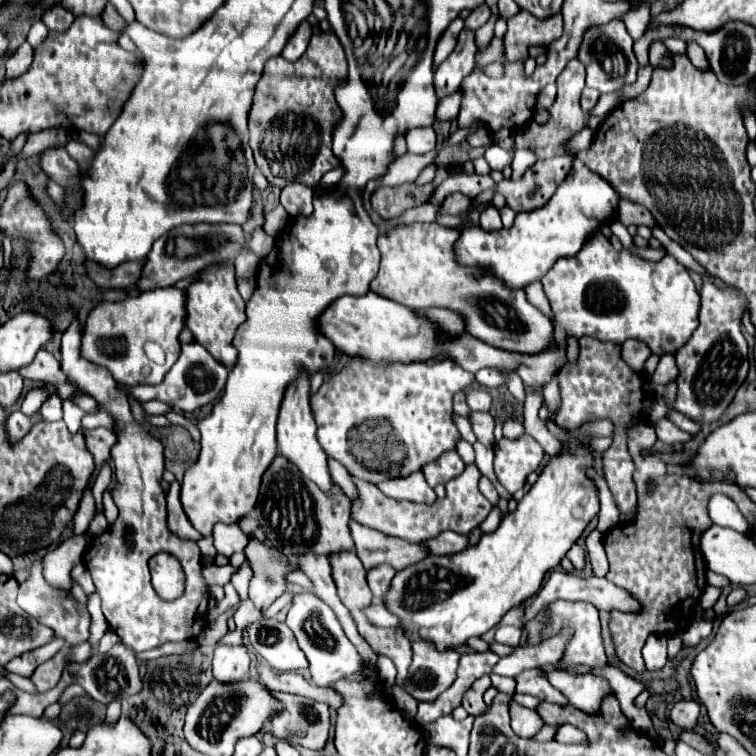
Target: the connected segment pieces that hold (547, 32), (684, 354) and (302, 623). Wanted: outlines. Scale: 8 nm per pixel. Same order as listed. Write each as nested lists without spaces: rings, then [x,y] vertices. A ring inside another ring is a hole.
[[[527,11],[507,19],[507,33],[505,33],[505,53],[513,61],[527,59],[527,47],[531,45],[549,45],[551,41],[563,35],[563,19],[555,15],[553,19],[537,19]]]
[[[703,277],[699,327],[693,331],[689,341],[675,351],[679,369],[679,393],[677,401],[673,403],[673,409],[681,411],[697,423],[719,421],[747,377],[747,341],[741,331],[741,319],[745,309],[747,301],[737,287],[721,289],[711,277]]]
[[[309,591],[293,595],[291,609],[287,613],[285,623],[291,627],[291,631],[297,637],[299,647],[305,651],[305,655],[309,659],[309,675],[315,685],[327,687],[329,683],[335,683],[339,679],[353,675],[353,671],[357,671],[357,667],[363,665],[363,659],[359,657],[353,643],[345,637],[335,613],[317,595],[309,593]]]

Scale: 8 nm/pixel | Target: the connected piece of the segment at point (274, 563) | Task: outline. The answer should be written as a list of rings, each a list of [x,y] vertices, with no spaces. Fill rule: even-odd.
[[[257,537],[249,539],[245,555],[255,573],[249,585],[249,599],[257,609],[267,609],[285,591],[283,577],[291,573],[289,557],[273,547],[267,547]]]

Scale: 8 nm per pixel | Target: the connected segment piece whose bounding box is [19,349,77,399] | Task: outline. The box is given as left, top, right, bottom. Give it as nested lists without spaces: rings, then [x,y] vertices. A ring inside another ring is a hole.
[[[41,349],[33,363],[29,367],[21,367],[19,373],[23,375],[23,379],[31,379],[31,381],[41,381],[41,383],[53,383],[57,387],[57,393],[61,399],[71,399],[73,393],[77,391],[77,387],[69,387],[65,373],[61,371],[59,361],[45,349]]]

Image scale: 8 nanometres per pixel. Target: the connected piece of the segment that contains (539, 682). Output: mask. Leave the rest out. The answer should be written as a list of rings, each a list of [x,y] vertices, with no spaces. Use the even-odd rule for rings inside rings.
[[[531,669],[531,671],[523,671],[517,679],[517,693],[529,693],[533,697],[537,697],[539,701],[549,701],[549,703],[557,703],[557,705],[567,705],[565,695],[561,695],[561,691],[557,691],[555,687],[549,687],[549,681],[545,679],[541,669]]]

